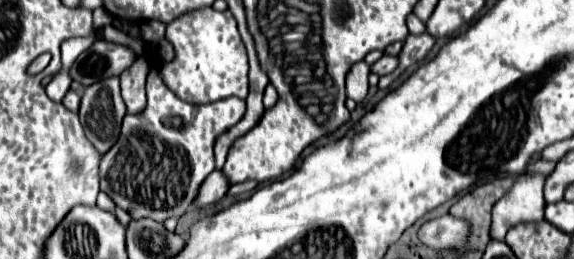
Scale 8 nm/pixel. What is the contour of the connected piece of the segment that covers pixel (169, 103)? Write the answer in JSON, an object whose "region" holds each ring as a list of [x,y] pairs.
{"region":[[[158,62],[146,82],[148,104],[140,114],[128,114],[118,142],[100,160],[100,190],[134,220],[152,218],[164,222],[184,216],[196,202],[198,190],[214,170],[214,142],[244,116],[244,100],[224,98],[194,106],[176,98],[158,74]]]}

